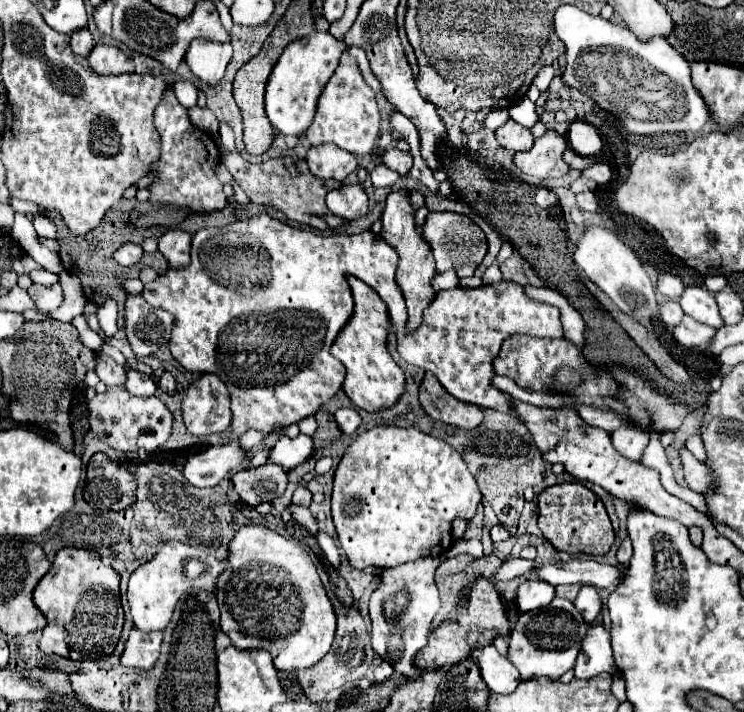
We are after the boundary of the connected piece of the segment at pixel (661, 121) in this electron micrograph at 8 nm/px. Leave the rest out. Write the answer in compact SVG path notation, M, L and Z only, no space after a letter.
M562 6L560 12L556 12L554 24L556 24L558 38L562 38L562 42L566 44L566 70L564 70L564 74L562 74L562 82L564 82L566 86L572 86L572 88L580 90L580 92L588 92L588 96L590 96L600 108L604 108L604 110L608 110L610 114L614 114L614 116L620 120L620 124L622 124L630 134L664 134L664 132L668 132L668 134L680 134L680 132L700 132L702 126L712 118L712 114L710 114L710 110L708 110L704 98L698 94L698 90L696 90L696 88L692 86L692 82L690 82L690 64L688 64L686 58L682 58L682 54L678 54L664 38L654 38L654 40L650 40L650 42L640 42L628 28L622 28L622 26L610 22L610 20L604 20L602 16L586 14L586 12L582 12L580 8L576 8L576 6Z

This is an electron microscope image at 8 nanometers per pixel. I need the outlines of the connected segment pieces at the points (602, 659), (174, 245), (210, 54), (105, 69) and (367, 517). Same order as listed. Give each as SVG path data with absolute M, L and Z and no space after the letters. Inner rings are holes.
M592 626L586 638L582 640L582 648L574 664L574 678L588 680L602 672L616 672L616 662L610 646L610 632L602 626Z
M168 230L158 240L158 250L168 262L168 268L184 268L190 264L192 236L182 230Z
M194 40L184 56L190 70L206 84L214 86L222 80L226 66L232 58L230 44L218 44L210 40Z
M98 44L88 56L90 68L98 74L126 74L134 72L134 62L116 46Z
M378 426L356 436L342 456L334 474L332 518L340 538L340 548L354 568L396 568L410 560L448 552L454 540L452 520L474 518L480 502L482 492L476 484L476 478L470 474L466 462L450 444L424 434L418 428Z

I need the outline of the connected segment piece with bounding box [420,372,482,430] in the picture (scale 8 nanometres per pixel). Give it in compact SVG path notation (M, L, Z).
M428 372L420 386L420 404L434 420L452 424L464 430L476 428L482 422L482 408L456 400L452 394L444 390L438 378L434 378L434 374L428 374Z

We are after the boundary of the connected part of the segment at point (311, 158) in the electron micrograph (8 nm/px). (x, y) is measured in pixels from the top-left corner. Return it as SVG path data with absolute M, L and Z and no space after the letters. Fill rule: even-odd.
M328 142L312 146L306 154L306 162L310 166L310 172L324 180L332 178L342 182L348 174L356 170L356 156Z

